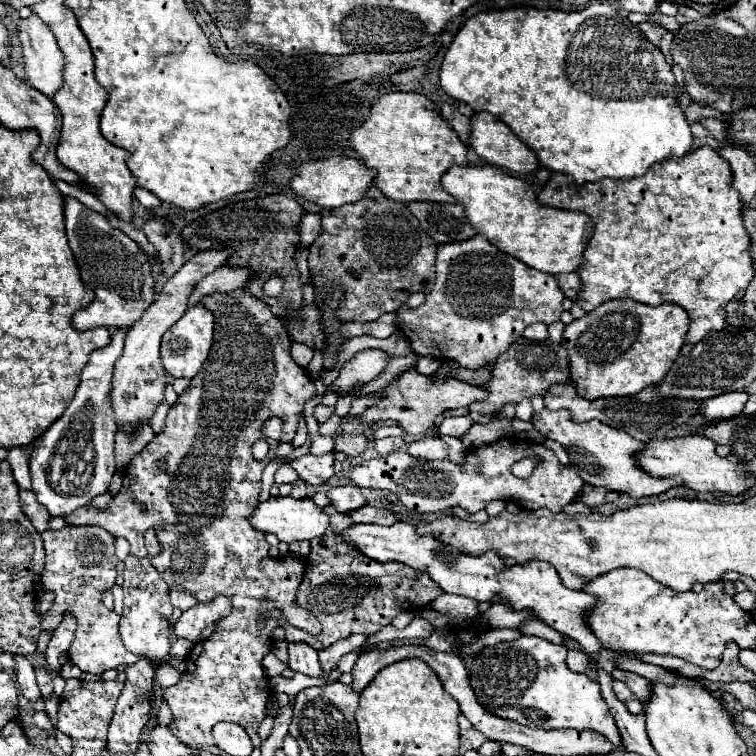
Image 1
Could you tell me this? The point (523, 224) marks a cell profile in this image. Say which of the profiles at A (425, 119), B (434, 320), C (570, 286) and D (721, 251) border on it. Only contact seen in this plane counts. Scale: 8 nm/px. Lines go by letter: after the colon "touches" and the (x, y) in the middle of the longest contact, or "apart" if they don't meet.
A: touches (442, 176)
B: touches (514, 257)
C: touches (565, 272)
D: touches (574, 211)

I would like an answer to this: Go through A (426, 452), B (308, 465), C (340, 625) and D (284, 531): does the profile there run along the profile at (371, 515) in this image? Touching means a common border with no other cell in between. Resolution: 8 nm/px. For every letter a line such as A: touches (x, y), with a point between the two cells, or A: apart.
A: apart
B: apart
C: touches (349, 518)
D: apart

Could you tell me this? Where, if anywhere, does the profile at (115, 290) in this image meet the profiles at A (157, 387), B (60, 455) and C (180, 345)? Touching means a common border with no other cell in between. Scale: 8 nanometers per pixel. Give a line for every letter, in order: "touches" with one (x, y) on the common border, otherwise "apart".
A: touches (144, 311)
B: touches (120, 327)
C: apart

